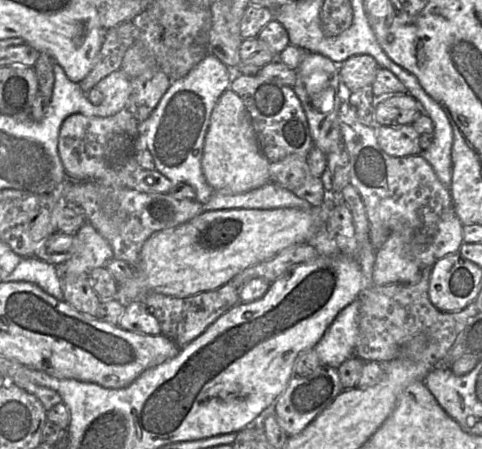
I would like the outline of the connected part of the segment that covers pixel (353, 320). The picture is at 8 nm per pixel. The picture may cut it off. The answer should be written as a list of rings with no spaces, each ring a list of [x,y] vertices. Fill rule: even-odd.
[[[360,297],[339,312],[322,338],[314,347],[320,362],[324,366],[338,369],[347,359],[354,356],[359,337]]]

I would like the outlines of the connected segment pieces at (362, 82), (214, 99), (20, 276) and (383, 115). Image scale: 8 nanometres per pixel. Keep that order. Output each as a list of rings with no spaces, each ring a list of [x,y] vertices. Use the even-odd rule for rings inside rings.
[[[355,55],[338,66],[343,90],[346,94],[366,86],[372,86],[379,70],[376,60],[370,55]]]
[[[209,53],[185,77],[172,82],[149,118],[139,123],[139,145],[145,144],[151,152],[155,169],[173,184],[191,185],[201,204],[214,192],[202,171],[204,140],[212,111],[232,79],[230,68]]]
[[[23,257],[14,271],[4,281],[25,281],[37,284],[59,301],[65,301],[61,290],[58,266],[35,257]]]
[[[407,93],[376,100],[374,119],[381,126],[412,125],[421,113],[420,103]]]

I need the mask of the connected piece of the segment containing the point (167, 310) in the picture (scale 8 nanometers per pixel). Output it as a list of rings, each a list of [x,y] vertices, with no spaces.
[[[225,284],[212,291],[201,292],[185,298],[176,298],[159,293],[148,293],[143,299],[161,326],[161,333],[183,348],[200,336],[213,322],[239,302],[239,289]]]

